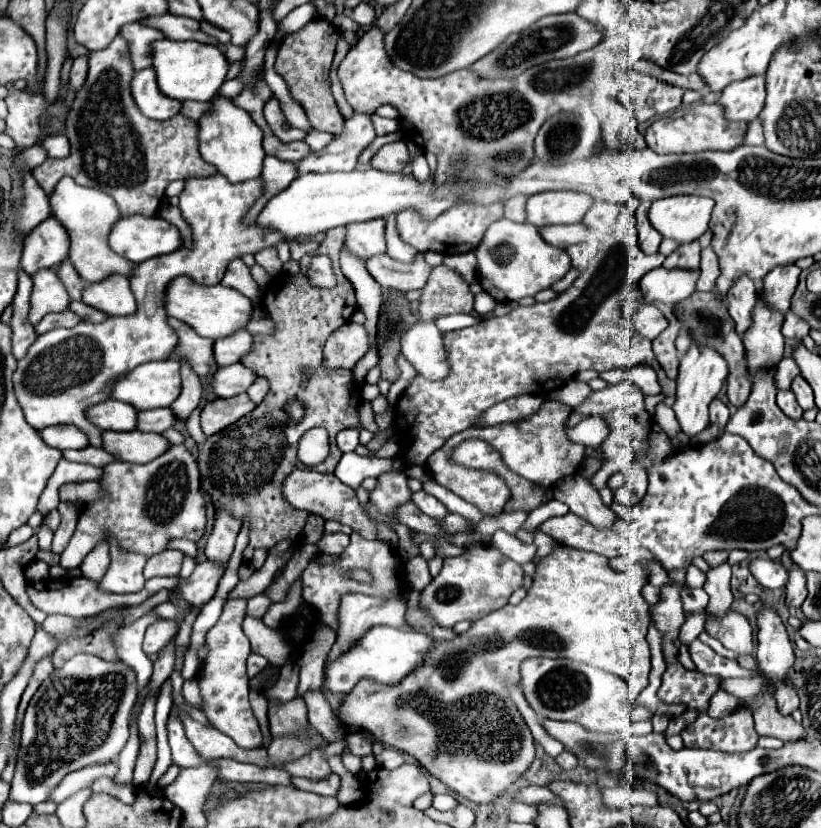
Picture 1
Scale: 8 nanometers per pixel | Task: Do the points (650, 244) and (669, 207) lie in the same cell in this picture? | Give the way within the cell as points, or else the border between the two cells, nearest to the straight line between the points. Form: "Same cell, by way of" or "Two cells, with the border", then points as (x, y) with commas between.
Two cells, with the border (652, 203), (648, 211), (648, 219), (655, 227), (655, 230), (664, 238)

